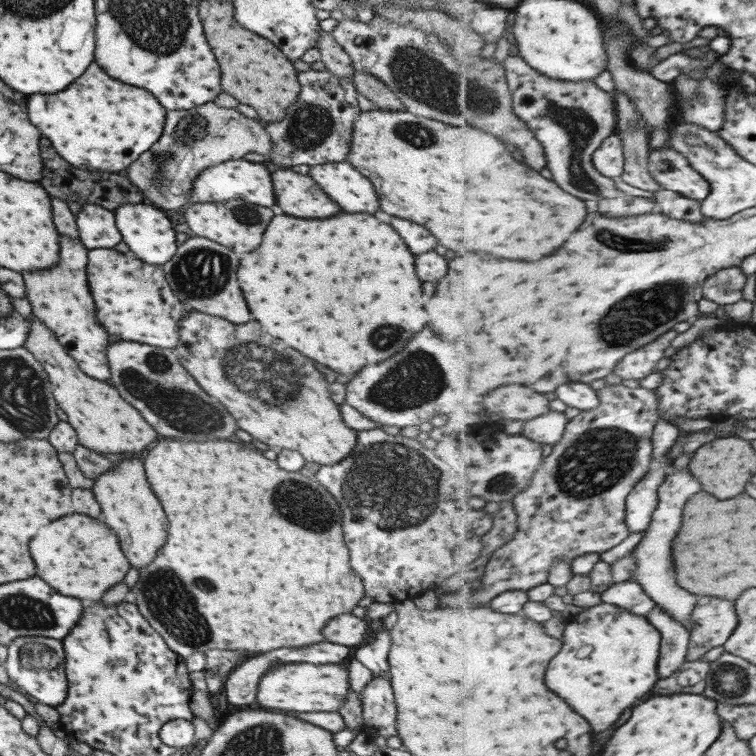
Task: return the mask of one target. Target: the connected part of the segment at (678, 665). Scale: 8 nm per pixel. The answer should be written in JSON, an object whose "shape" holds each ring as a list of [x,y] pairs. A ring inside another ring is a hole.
{"shape":[[[658,606],[648,618],[663,633],[664,656],[660,660],[662,678],[674,676],[689,660],[691,629]]]}

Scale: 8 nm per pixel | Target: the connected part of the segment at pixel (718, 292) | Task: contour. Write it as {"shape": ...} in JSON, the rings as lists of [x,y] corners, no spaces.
{"shape":[[[742,267],[721,270],[711,276],[704,287],[704,296],[721,306],[747,300],[746,288],[749,276]]]}

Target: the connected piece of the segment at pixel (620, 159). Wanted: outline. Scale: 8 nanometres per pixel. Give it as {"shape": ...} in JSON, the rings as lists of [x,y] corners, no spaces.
{"shape":[[[617,133],[606,139],[602,147],[595,152],[595,165],[606,176],[616,180],[622,178],[627,171],[626,144]]]}

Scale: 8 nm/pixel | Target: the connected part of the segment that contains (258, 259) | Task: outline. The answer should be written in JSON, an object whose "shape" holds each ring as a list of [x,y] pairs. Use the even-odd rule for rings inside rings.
{"shape":[[[286,214],[274,216],[272,222],[268,224],[266,232],[264,232],[260,248],[244,254],[244,258],[240,260],[238,284],[246,296],[250,312],[256,316],[254,320],[258,320],[268,334],[284,340],[290,348],[302,352],[304,356],[308,356],[308,358],[312,358],[312,360],[316,360],[316,362],[320,362],[320,364],[328,366],[330,370],[336,370],[342,375],[352,376],[354,372],[358,372],[366,364],[382,362],[382,360],[394,356],[396,352],[400,352],[404,348],[404,342],[412,334],[420,334],[428,322],[426,310],[422,306],[422,282],[416,276],[412,252],[406,248],[404,240],[394,232],[394,228],[390,224],[380,222],[372,214],[338,214],[338,216],[326,218],[326,220],[300,220],[294,216],[286,216]]]}

